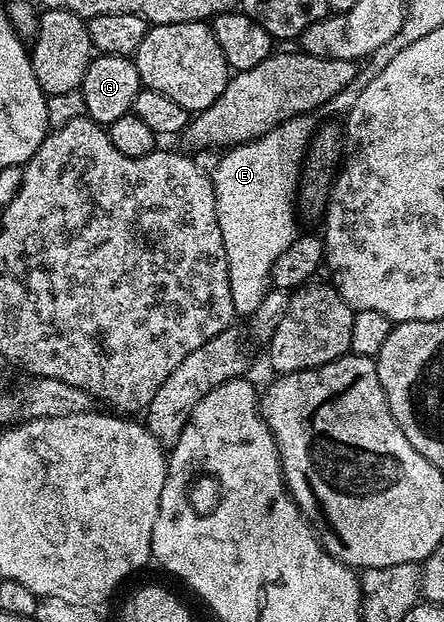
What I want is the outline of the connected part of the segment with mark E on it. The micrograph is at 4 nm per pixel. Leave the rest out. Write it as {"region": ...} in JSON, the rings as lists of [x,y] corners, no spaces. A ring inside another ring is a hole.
{"region":[[[312,114],[296,115],[257,139],[228,148],[211,171],[232,305],[240,316],[247,317],[258,307],[269,289],[268,276],[275,257],[298,234],[293,199],[295,203],[303,175],[303,158],[315,134],[313,118]]]}

